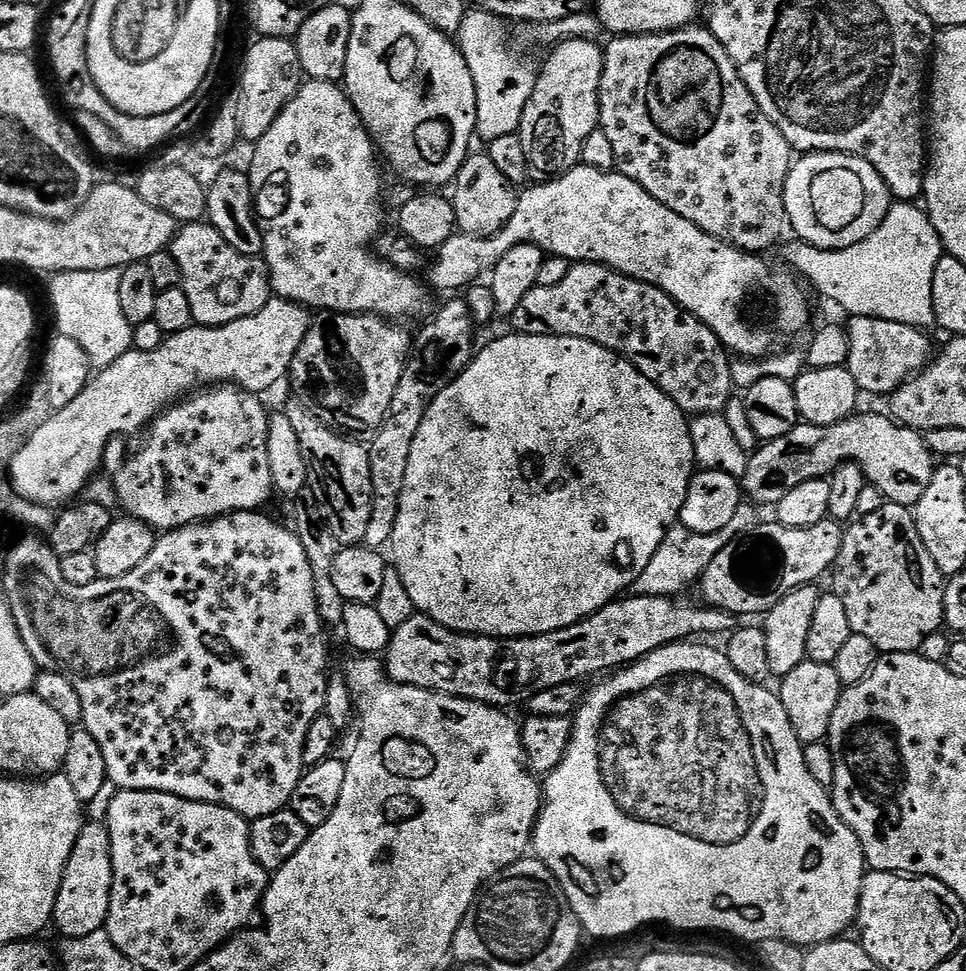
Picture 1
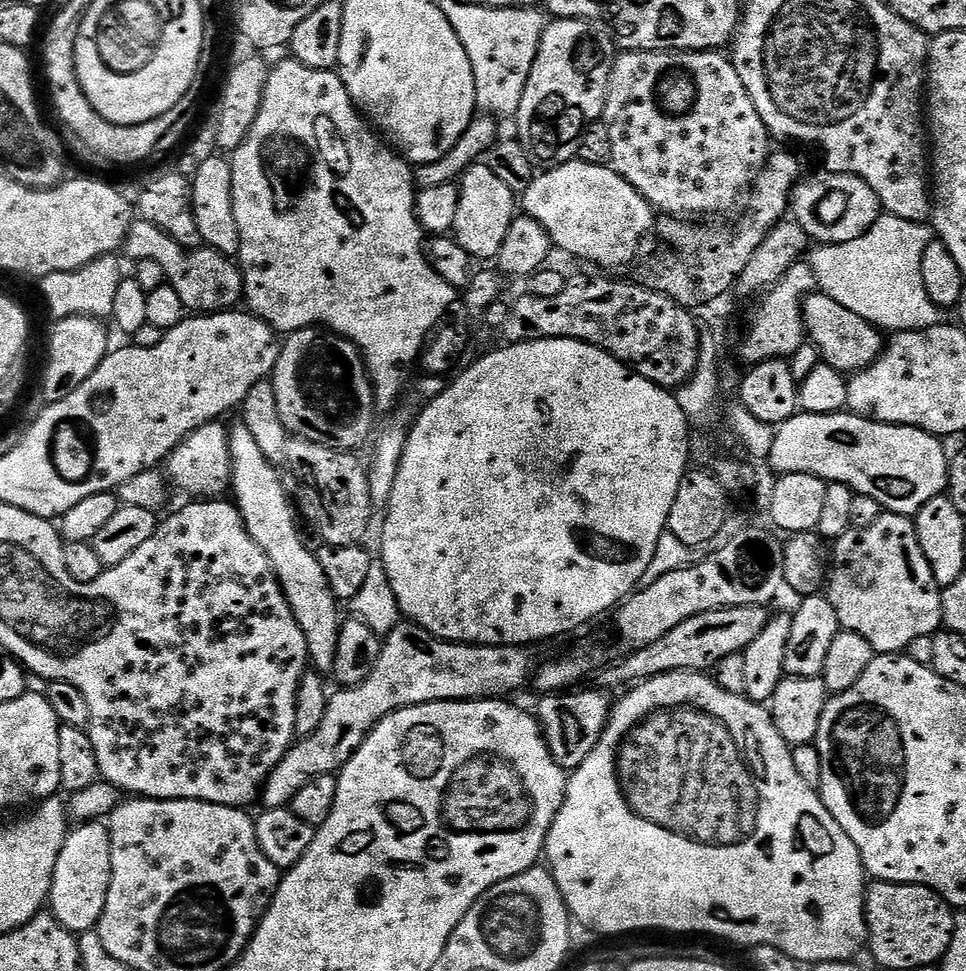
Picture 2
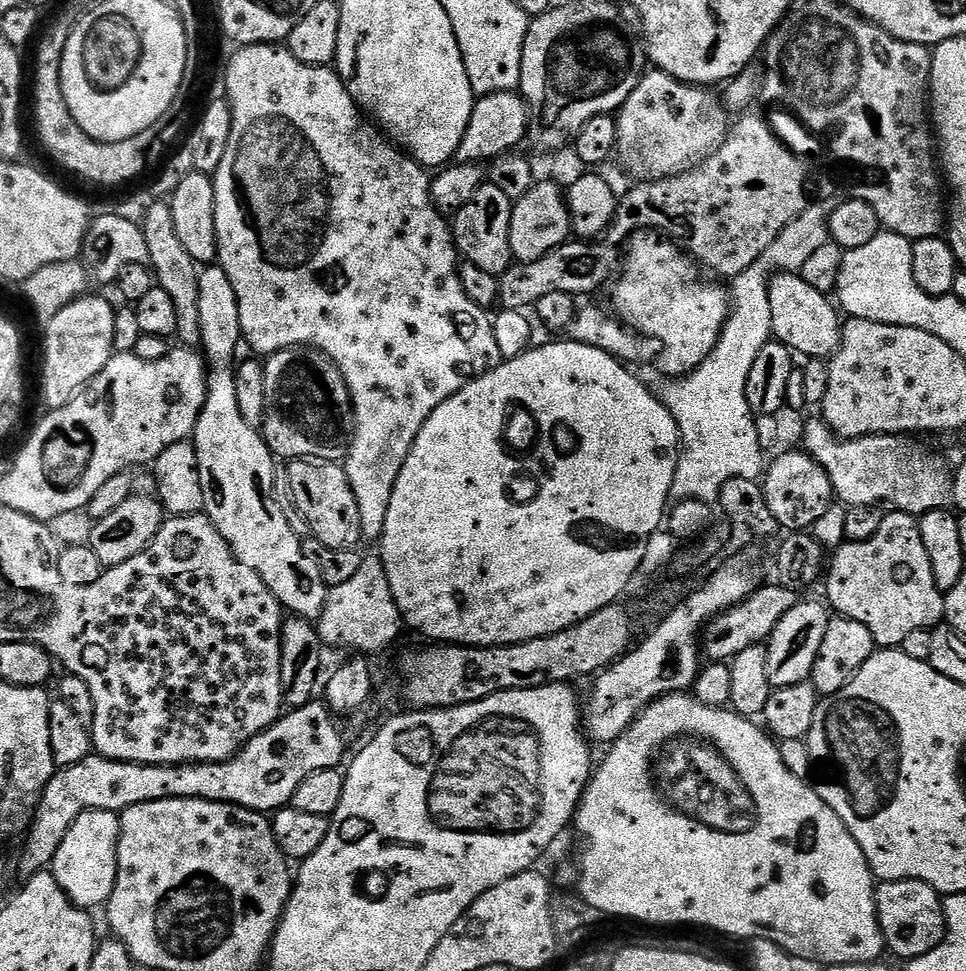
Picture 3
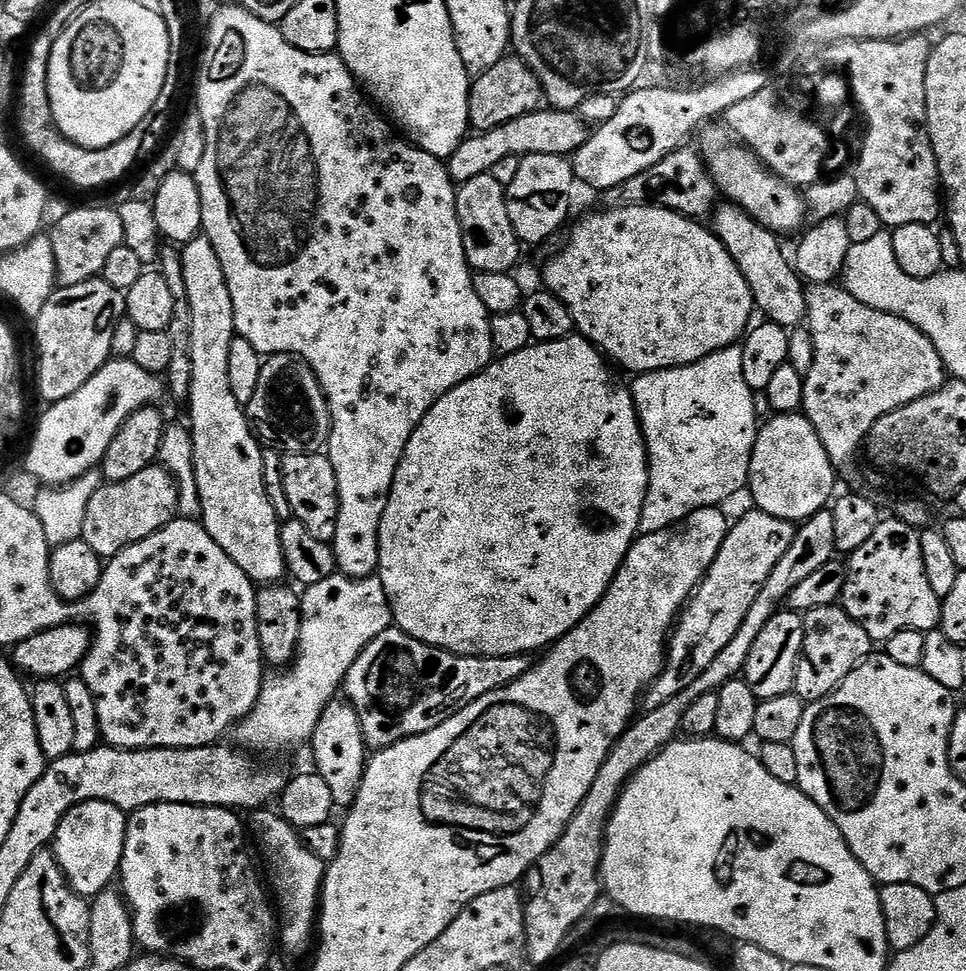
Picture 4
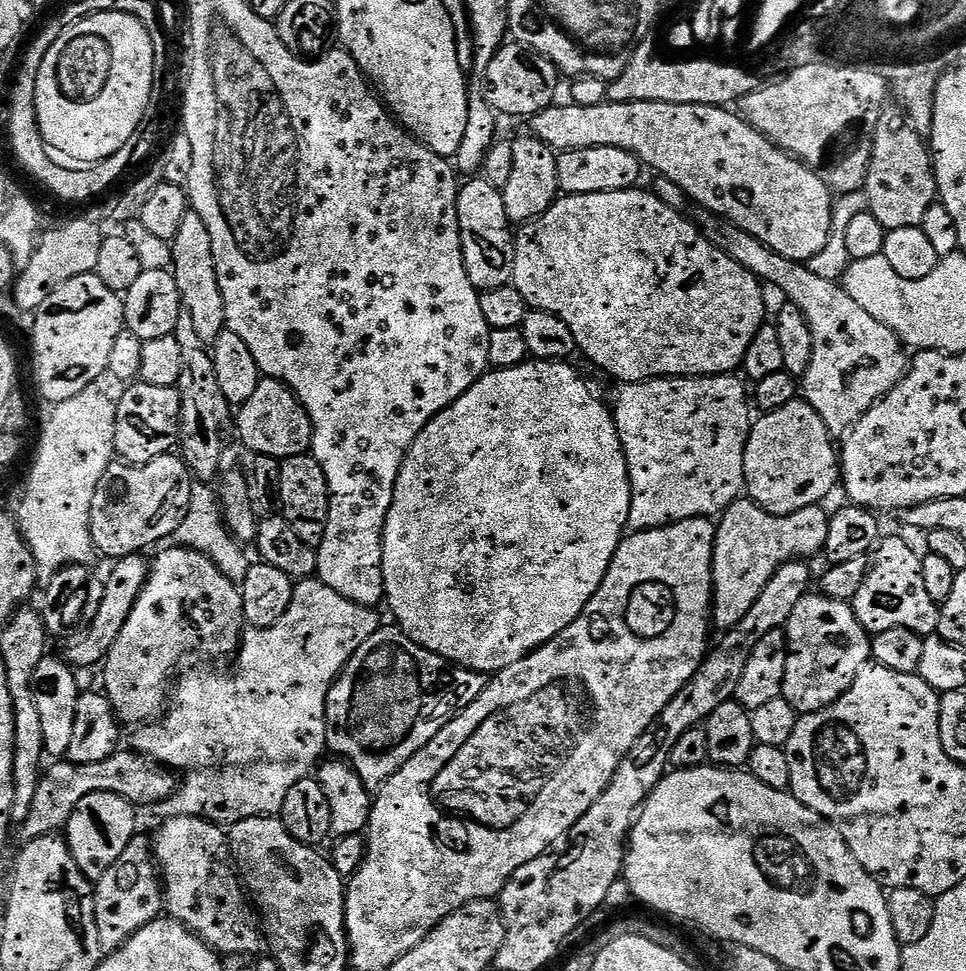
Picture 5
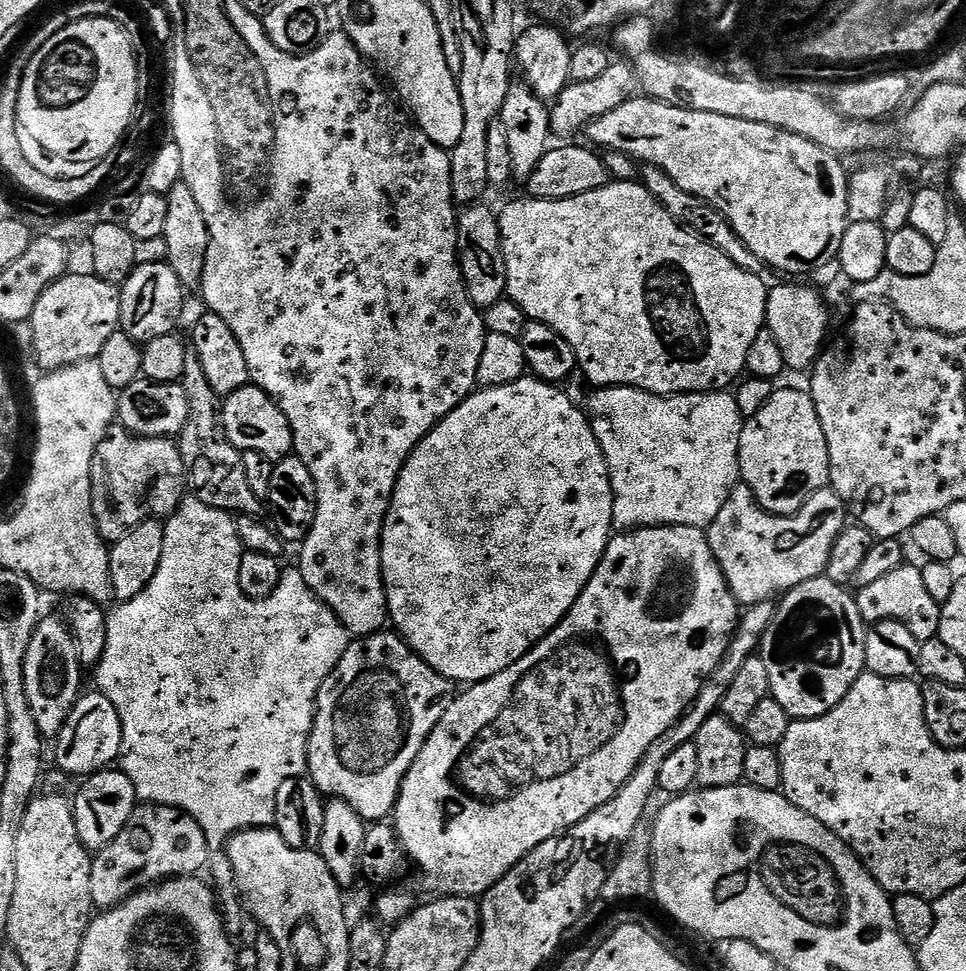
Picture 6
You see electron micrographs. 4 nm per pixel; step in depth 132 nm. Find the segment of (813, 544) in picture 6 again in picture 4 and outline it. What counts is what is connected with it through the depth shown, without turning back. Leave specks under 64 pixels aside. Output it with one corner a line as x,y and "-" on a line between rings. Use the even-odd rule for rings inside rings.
759,510
751,511
729,527
722,550
718,550
718,558
714,558
704,580
680,613
666,645
664,670
642,697
645,709
670,702
670,698
682,694
686,686
691,686
701,674
706,674
706,666
710,666
710,662
730,646
738,634
738,626
742,626
746,614
750,614
750,606
754,606
754,598
758,598
766,578
774,574
774,566
782,562
782,554
790,550
797,525

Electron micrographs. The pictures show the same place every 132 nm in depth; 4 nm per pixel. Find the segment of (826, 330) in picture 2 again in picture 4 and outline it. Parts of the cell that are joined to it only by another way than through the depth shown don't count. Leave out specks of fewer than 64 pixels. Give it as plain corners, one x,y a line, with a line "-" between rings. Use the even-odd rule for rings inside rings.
728,204
724,207
726,208
721,207
711,217
710,228
726,246
727,252
746,278
755,307
759,313
761,310
766,315
763,317
785,330
799,327
807,319
806,288
789,257
787,260
778,242
779,237
735,205

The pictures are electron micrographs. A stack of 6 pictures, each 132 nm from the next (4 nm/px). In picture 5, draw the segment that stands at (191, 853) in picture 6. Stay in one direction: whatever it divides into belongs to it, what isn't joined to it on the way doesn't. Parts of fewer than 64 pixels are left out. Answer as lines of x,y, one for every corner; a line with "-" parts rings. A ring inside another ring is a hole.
143,834
133,836
130,846
126,846
126,850
122,850
118,862
114,862
110,866
110,870
106,870
106,874
102,874
102,878
95,881
94,891
96,894
94,922
98,922
98,942
105,953
115,952
142,926
157,919
165,911
164,889
156,867
153,841
149,837
147,840

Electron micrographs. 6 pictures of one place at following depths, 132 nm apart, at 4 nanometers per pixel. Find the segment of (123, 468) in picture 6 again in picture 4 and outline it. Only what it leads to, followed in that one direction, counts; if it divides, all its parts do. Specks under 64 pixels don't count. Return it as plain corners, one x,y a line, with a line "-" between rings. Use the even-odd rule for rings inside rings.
153,466
142,470
124,483
105,483
99,487
89,502
82,539
102,558
117,556
131,544
150,538
158,530
177,519
180,490
167,469

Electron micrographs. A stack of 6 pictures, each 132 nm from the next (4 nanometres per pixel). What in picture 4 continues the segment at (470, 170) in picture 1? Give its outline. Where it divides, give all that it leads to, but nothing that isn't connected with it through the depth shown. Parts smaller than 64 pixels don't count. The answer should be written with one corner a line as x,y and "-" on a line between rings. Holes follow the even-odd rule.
491,174
472,178
470,182
459,185
456,193
456,209
458,222
464,235
464,249
469,268
476,272
512,272
515,264
520,260
522,245
514,234
514,226
510,226
510,214
506,210
508,194
505,185
498,182

